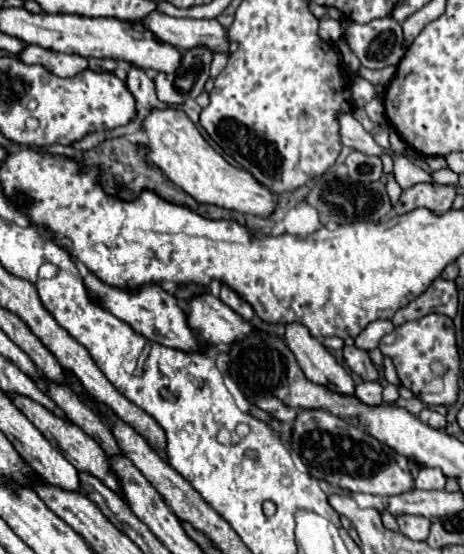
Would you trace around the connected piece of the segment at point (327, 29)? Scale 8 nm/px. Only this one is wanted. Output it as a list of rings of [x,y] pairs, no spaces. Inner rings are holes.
[[[333,18],[321,20],[321,24],[319,24],[319,36],[321,36],[323,40],[327,40],[327,42],[337,42],[339,36],[341,36],[341,26],[339,26],[339,22],[333,20]]]

